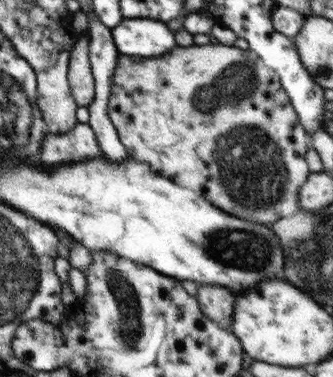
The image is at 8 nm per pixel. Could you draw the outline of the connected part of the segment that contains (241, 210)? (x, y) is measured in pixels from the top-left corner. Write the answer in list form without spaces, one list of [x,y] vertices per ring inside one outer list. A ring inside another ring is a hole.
[[[210,42],[204,45],[189,46],[188,48],[172,48],[170,52],[157,57],[137,57],[120,55],[110,83],[110,98],[108,98],[108,116],[116,127],[119,139],[125,146],[129,156],[138,162],[150,165],[150,168],[160,176],[172,180],[180,186],[192,189],[203,196],[208,202],[232,216],[247,221],[265,225],[276,222],[279,218],[290,216],[301,209],[297,200],[299,188],[311,174],[306,163],[305,154],[309,149],[309,137],[304,127],[299,123],[298,115],[290,103],[288,93],[282,88],[278,75],[256,56],[251,49],[242,50],[234,45]]]

